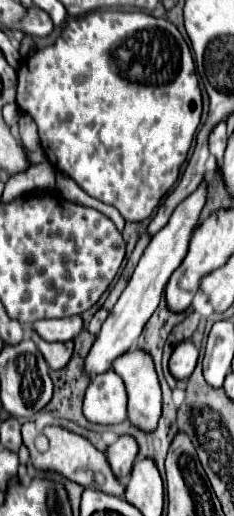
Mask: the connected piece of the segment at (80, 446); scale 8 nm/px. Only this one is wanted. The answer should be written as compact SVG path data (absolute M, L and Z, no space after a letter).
M25 421L23 427L21 427L21 433L23 433L23 443L29 447L31 451L31 463L37 467L37 469L45 469L45 471L57 471L61 475L65 475L67 479L83 485L83 487L95 487L103 493L109 493L109 495L117 495L117 497L123 497L125 493L125 485L121 485L121 481L117 481L117 475L113 471L109 471L109 461L105 457L105 453L97 451L85 437L77 435L77 433L71 433L63 427L55 427L55 425L49 425L45 427L41 433L49 439L49 449L45 453L41 453L37 447L35 447L35 439L39 435L37 427L33 421Z

